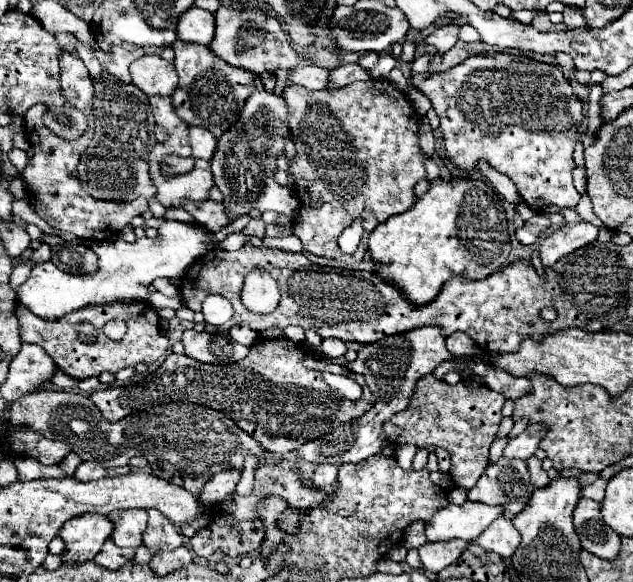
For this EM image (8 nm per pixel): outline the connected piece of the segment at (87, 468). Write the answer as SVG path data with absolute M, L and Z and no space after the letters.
M83 462L75 472L75 478L81 480L81 482L99 480L99 478L105 478L105 476L107 476L107 470L97 462Z

